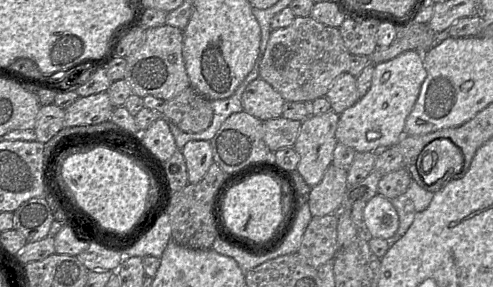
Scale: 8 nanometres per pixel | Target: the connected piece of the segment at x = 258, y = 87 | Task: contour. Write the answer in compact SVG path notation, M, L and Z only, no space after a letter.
M261 77L248 84L242 95L243 111L267 121L282 116L285 99Z

